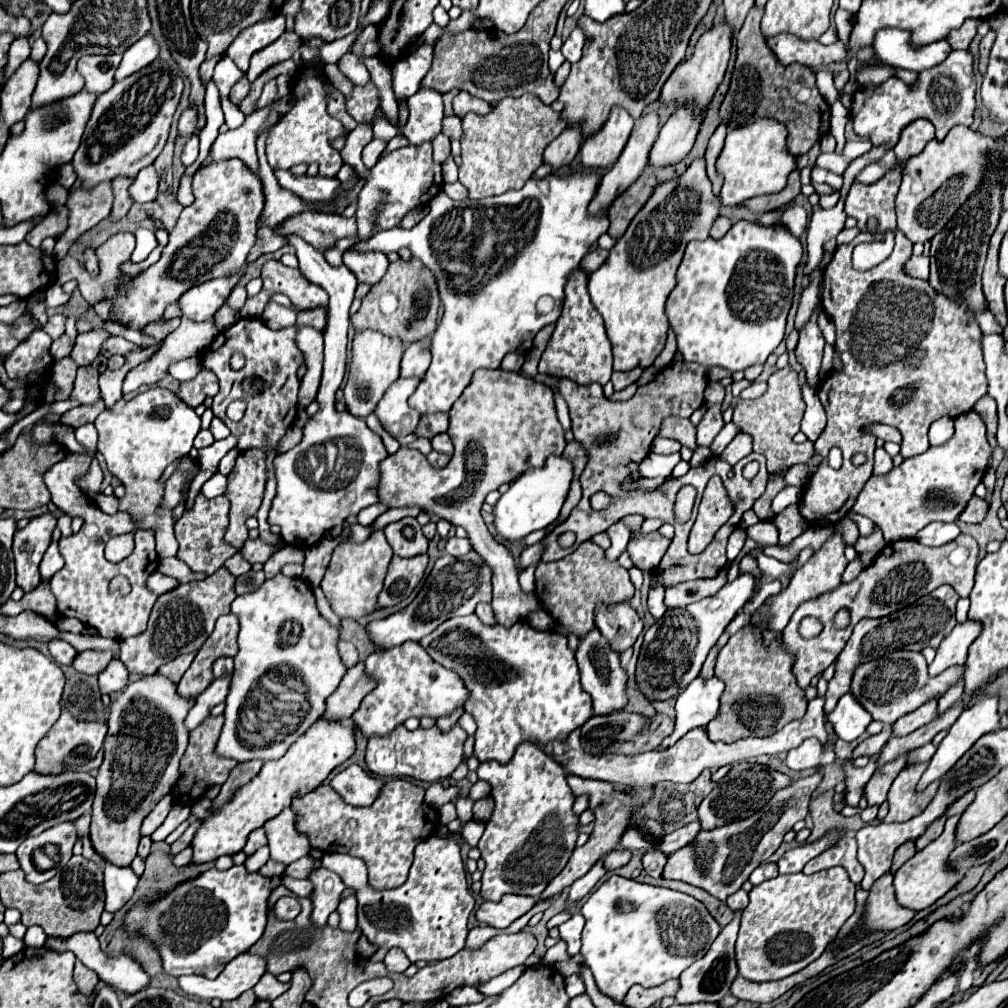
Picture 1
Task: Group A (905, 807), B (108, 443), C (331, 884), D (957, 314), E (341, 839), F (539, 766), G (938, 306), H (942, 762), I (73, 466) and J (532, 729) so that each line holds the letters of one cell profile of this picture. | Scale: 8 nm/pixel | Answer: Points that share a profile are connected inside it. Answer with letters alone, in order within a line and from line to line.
A
B
C
D G
E
F
H
I
J

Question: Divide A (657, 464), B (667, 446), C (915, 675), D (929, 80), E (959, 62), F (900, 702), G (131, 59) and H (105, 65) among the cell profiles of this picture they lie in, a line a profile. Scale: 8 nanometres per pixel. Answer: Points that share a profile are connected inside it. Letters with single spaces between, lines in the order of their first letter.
A
B
C F
D E
G
H

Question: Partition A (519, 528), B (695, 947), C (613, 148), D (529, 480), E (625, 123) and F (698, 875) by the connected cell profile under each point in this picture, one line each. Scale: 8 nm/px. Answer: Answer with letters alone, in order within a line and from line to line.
A D
B
C E
F

